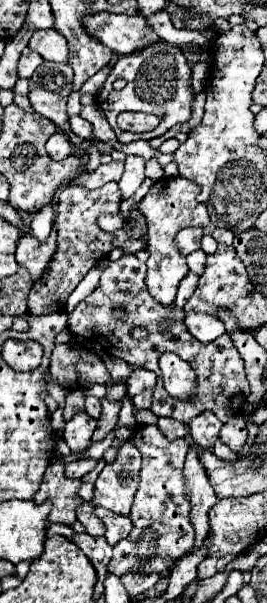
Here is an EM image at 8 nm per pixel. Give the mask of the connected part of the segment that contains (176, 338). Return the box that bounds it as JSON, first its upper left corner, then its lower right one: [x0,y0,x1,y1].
[67,255,249,423]

